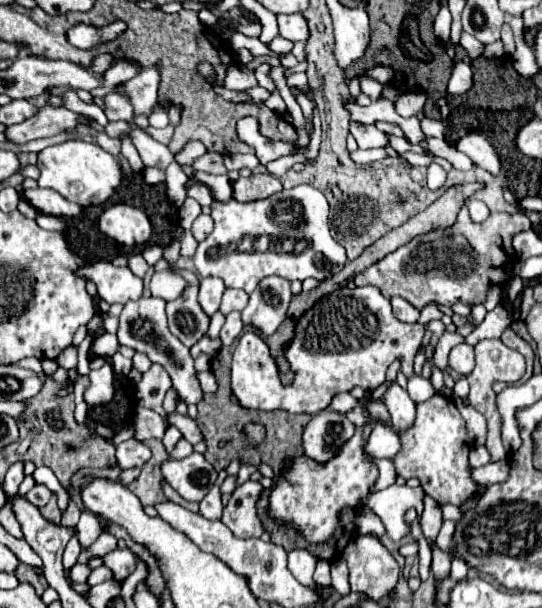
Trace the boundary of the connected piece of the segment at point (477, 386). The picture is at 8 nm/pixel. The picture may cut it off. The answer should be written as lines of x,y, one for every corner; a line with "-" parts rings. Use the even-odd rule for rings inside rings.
477,343
475,345
475,369
469,373
469,385
471,385
471,393
469,393
469,401
471,405
485,415
487,423
489,423
489,433
487,433
487,451
491,453
491,461
497,459
505,459
507,451
501,445
501,415
497,411
495,405
495,391
493,391
493,381
519,381
525,375
525,359
521,353
505,347
503,343

